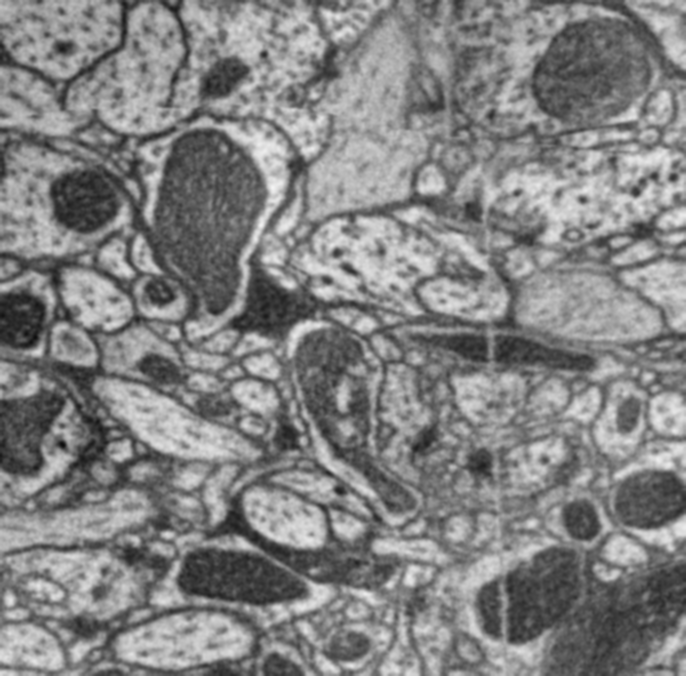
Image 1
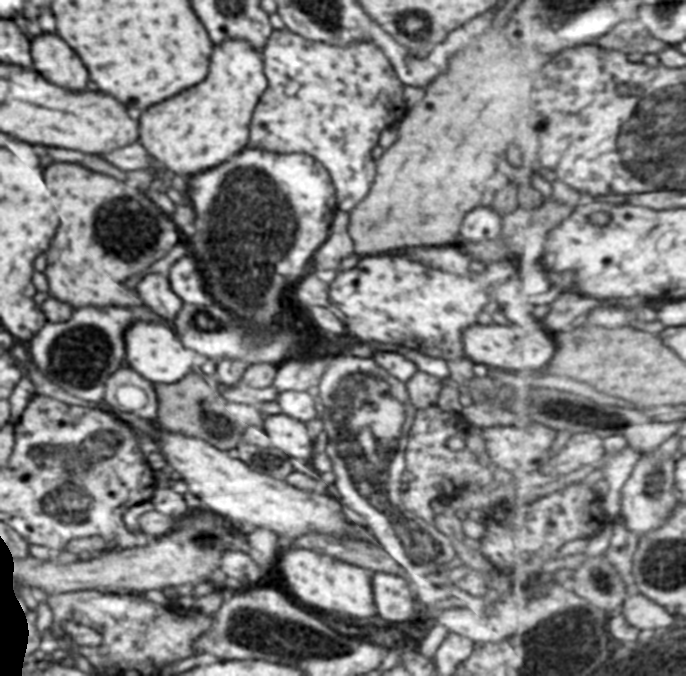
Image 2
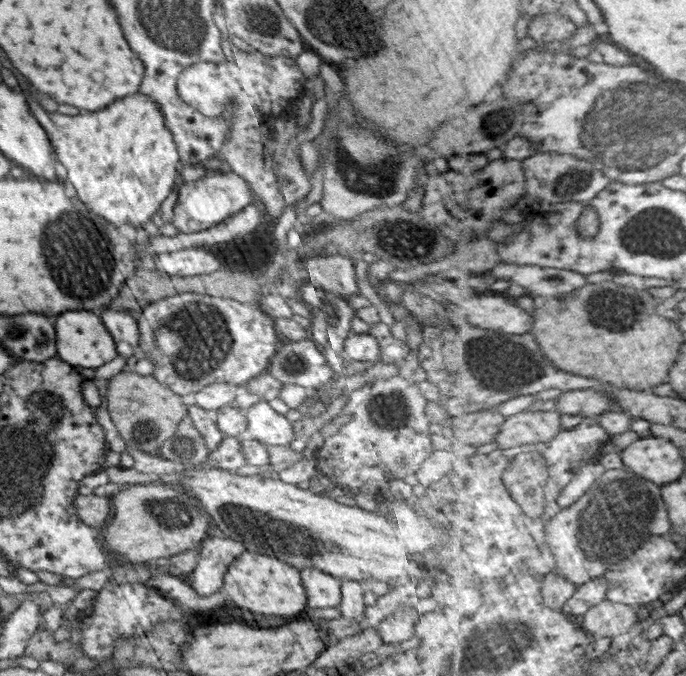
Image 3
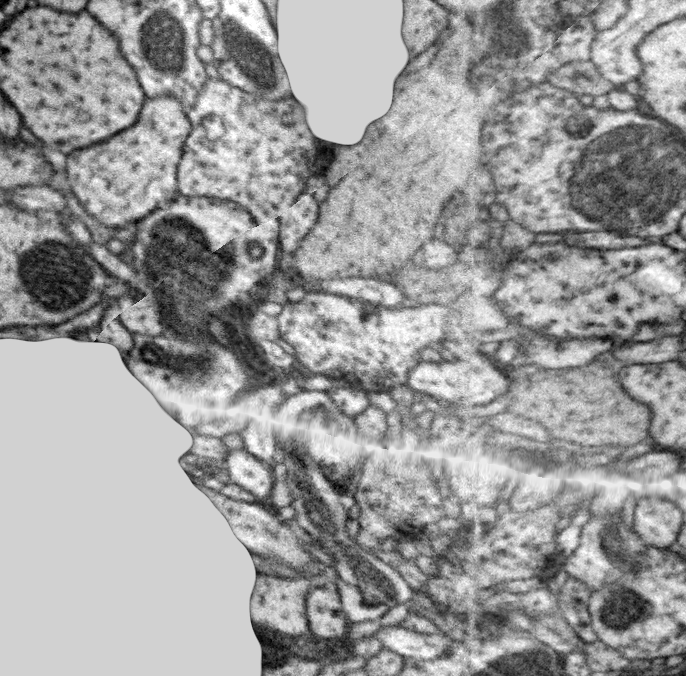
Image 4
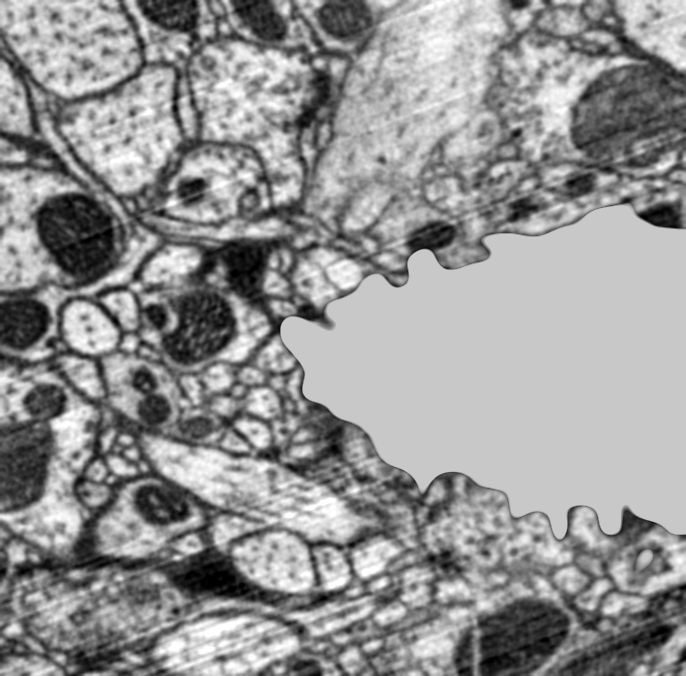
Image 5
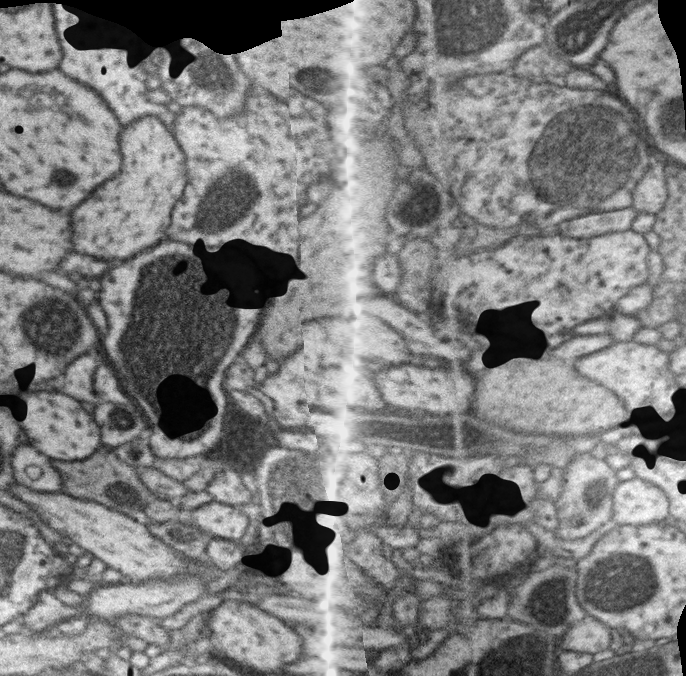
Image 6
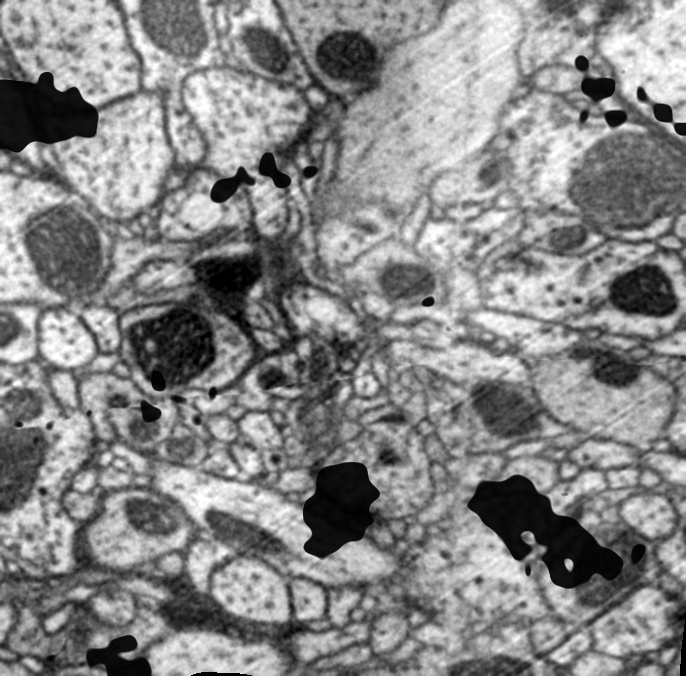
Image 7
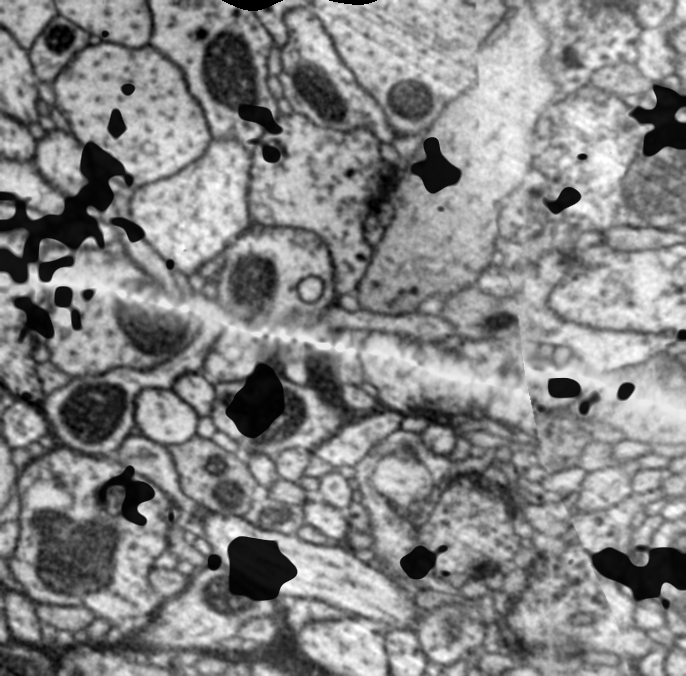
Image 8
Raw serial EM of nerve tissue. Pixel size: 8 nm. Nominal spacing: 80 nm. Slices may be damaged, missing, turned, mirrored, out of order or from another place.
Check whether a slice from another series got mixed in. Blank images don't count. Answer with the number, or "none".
none

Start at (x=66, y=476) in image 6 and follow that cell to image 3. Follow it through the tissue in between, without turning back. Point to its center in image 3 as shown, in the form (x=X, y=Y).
(x=145, y=412)

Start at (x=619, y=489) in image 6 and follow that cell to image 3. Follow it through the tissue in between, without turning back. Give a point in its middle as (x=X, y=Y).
(x=657, y=459)

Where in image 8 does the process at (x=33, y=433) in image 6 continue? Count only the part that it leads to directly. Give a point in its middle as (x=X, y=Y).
(x=159, y=415)

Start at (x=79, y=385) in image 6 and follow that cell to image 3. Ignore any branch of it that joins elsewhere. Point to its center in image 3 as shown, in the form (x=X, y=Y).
(x=121, y=325)

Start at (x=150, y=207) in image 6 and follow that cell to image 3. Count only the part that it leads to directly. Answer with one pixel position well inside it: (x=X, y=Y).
(x=122, y=161)

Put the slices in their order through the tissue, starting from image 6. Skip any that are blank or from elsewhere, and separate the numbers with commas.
6, 1, 2, 4, 8, 5, 7, 3

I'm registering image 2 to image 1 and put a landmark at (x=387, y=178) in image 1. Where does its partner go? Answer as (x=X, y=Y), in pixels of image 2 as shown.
(x=430, y=223)

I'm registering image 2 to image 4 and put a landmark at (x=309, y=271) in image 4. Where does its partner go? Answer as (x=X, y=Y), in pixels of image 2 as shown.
(x=362, y=237)

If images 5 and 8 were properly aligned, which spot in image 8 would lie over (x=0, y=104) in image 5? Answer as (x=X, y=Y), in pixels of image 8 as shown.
(x=61, y=188)

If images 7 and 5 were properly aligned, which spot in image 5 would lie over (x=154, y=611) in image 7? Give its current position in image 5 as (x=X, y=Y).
(x=180, y=595)

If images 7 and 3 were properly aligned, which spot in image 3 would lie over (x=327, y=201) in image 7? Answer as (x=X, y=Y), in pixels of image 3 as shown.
(x=330, y=163)

